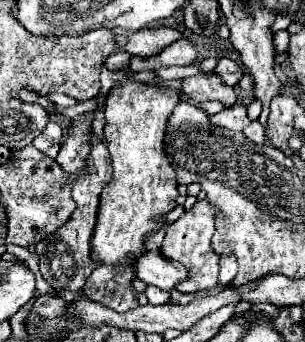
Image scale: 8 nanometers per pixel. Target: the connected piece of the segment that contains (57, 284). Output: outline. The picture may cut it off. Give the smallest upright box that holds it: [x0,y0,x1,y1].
[36,136,110,292]

